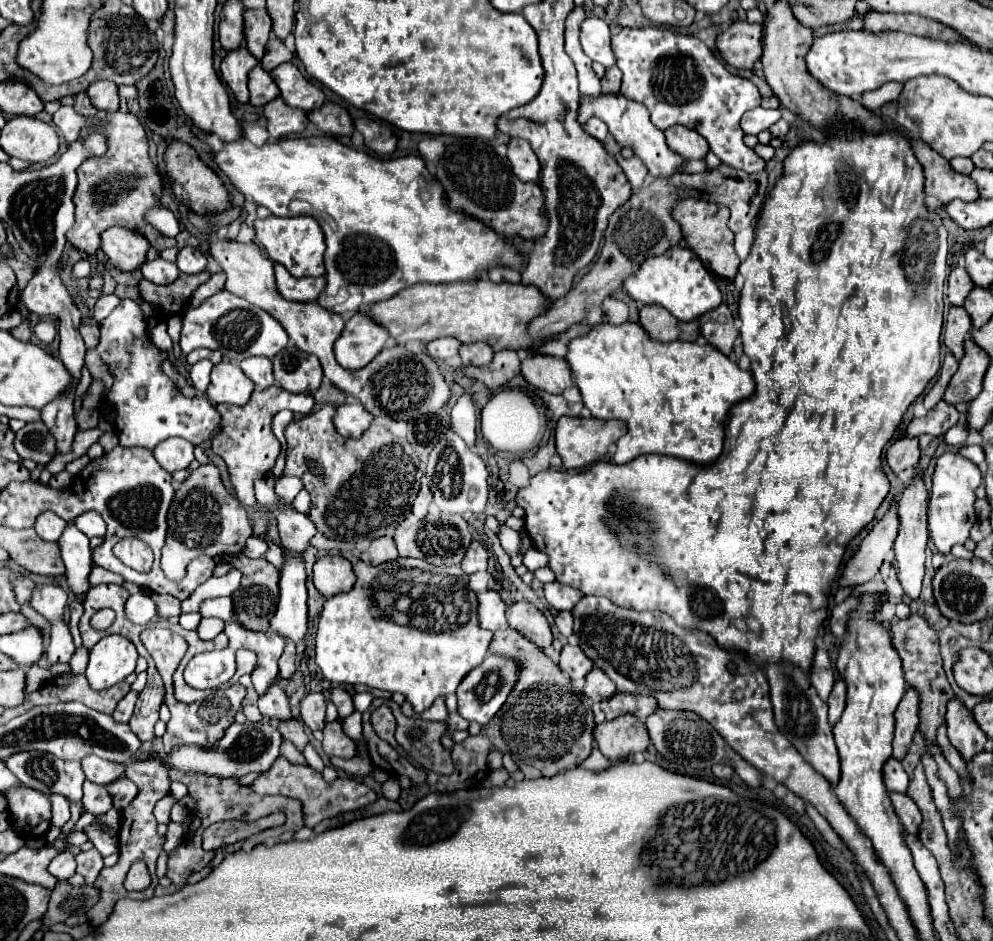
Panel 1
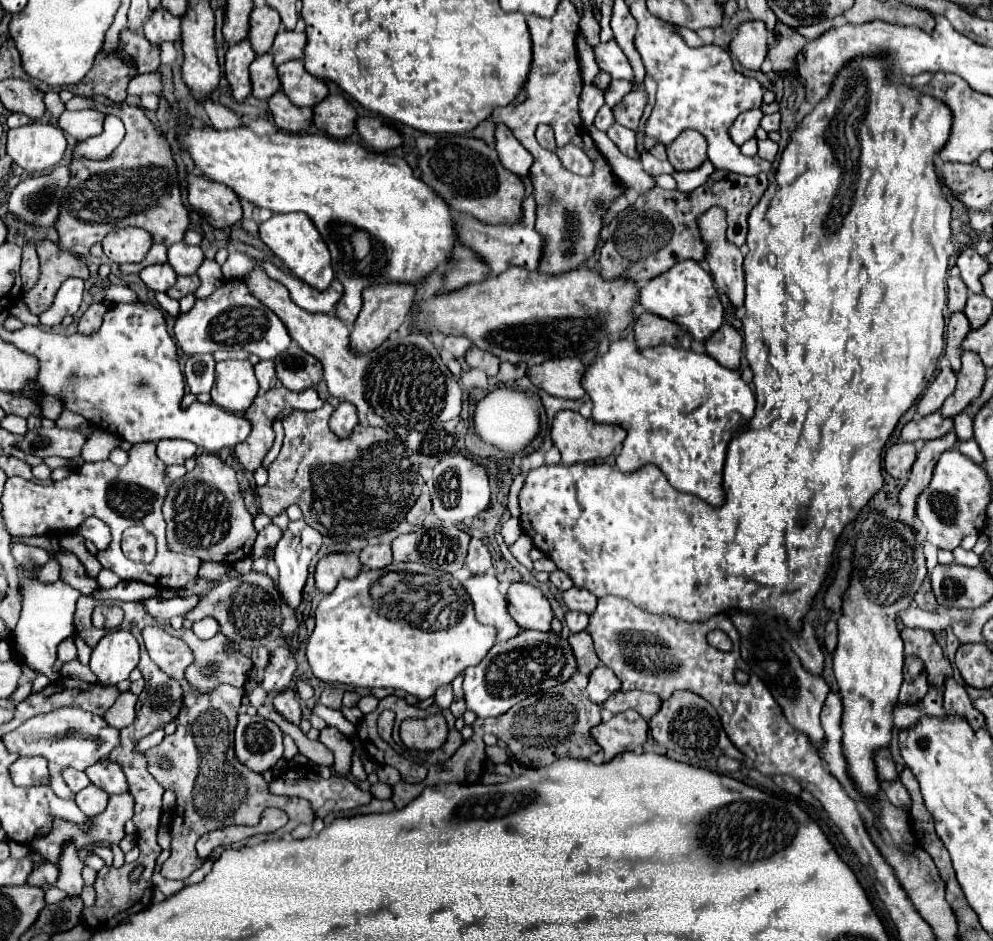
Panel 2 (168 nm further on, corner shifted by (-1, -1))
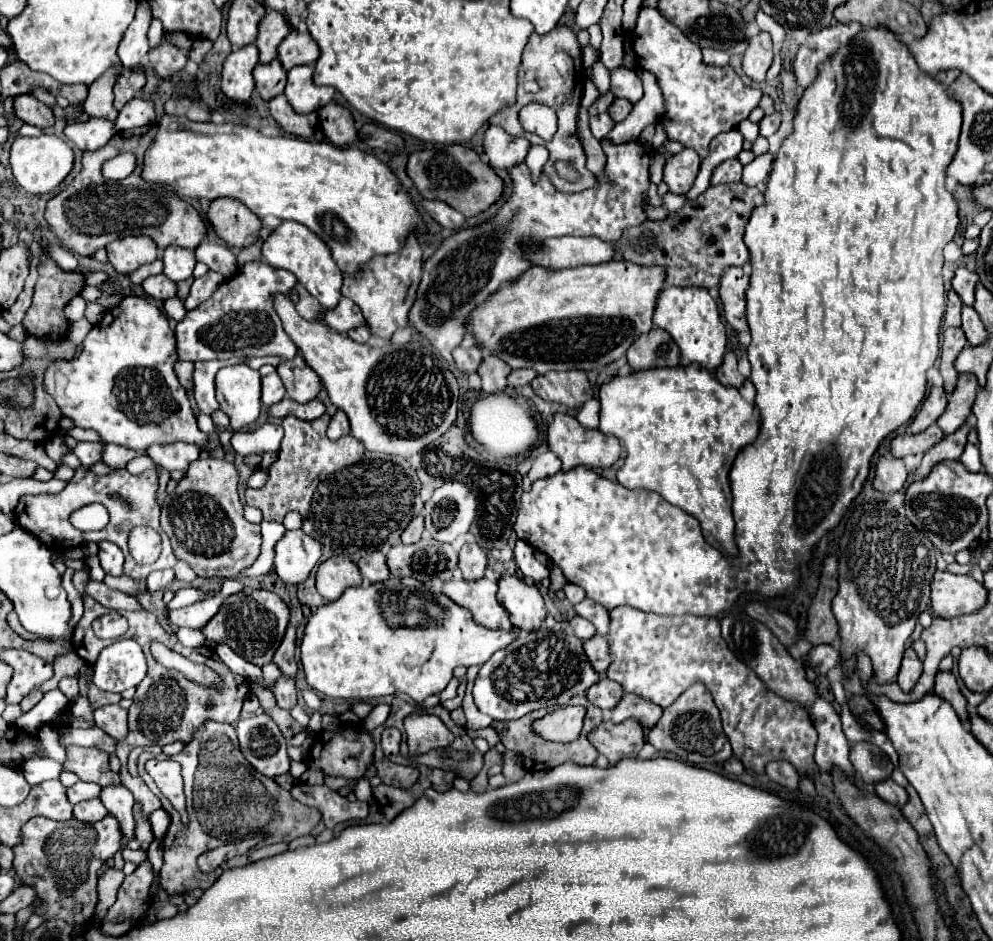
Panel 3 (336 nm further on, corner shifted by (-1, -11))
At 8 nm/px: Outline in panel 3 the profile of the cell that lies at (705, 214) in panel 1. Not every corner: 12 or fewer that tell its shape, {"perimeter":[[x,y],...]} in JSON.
{"perimeter":[[731,266],[721,276],[719,296],[725,318],[747,330],[745,290],[749,276]]}

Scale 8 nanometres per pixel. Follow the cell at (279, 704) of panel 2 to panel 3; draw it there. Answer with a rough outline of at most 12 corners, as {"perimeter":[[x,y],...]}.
{"perimeter":[[281,676],[273,694],[279,708],[297,704],[295,680]]}

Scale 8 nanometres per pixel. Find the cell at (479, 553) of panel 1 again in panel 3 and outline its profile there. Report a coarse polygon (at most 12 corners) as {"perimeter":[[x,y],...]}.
{"perimeter":[[467,542],[459,550],[465,580],[479,580],[487,570],[487,554]]}

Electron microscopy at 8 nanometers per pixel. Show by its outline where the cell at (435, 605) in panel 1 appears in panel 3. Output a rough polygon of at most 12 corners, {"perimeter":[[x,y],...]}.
{"perimeter":[[423,582],[347,588],[301,640],[307,684],[421,704],[515,632]]}

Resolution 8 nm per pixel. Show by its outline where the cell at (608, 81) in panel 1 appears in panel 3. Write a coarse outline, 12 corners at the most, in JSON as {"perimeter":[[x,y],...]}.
{"perimeter":[[615,98],[609,116],[615,122],[631,112],[631,102]]}

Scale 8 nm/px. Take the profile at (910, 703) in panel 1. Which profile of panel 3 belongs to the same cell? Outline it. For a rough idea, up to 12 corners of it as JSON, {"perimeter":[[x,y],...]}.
{"perimeter":[[907,648],[903,654],[897,684],[911,692],[917,684],[923,664]]}

